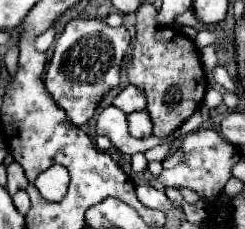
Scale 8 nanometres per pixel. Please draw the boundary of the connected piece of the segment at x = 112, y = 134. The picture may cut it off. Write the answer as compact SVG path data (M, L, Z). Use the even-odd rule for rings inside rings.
M108 106L108 108L102 110L102 114L98 116L98 122L96 122L96 134L110 138L112 146L126 156L132 156L136 152L146 152L154 146L160 146L164 142L174 140L174 134L168 136L168 138L158 138L154 134L148 136L148 138L142 138L142 140L132 138L130 132L128 132L126 114L122 110L118 110L116 106Z

